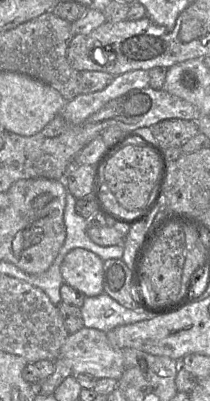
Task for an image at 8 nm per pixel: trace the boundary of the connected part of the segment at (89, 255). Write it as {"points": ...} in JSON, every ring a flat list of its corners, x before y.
{"points":[[74,248,67,252,60,264,64,282,86,296,95,297,104,293,103,264,95,253]]}

